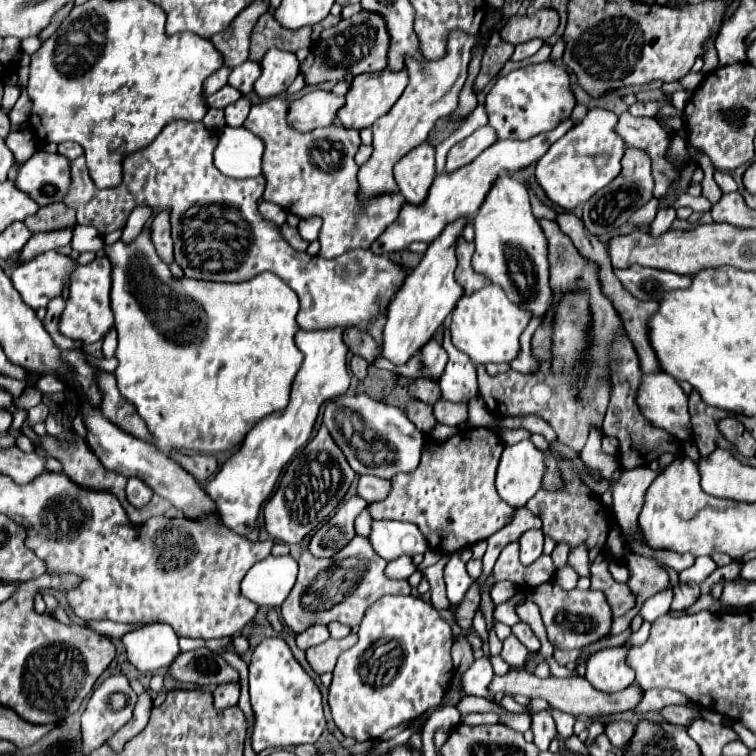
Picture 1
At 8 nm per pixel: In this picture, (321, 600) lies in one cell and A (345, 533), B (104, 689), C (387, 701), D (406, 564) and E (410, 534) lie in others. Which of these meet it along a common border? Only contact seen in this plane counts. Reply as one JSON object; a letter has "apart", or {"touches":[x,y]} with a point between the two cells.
{"A":{"touches":[330,555]},"B":"apart","C":{"touches":[381,598]},"D":{"touches":[391,578]},"E":{"touches":[374,550]}}

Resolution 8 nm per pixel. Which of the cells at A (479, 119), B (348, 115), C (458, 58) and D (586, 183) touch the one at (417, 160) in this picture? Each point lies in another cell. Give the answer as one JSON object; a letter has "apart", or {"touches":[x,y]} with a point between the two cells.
{"A":{"touches":[435,160]},"B":"apart","C":{"touches":[400,158]},"D":"apart"}

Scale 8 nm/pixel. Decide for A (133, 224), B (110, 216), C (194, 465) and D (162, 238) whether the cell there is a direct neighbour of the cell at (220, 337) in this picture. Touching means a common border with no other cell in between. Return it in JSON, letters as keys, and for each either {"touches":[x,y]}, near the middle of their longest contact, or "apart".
{"A":{"touches":[135,236]},"B":{"touches":[251,278]},"C":{"touches":[192,451]},"D":{"touches":[155,246]}}

